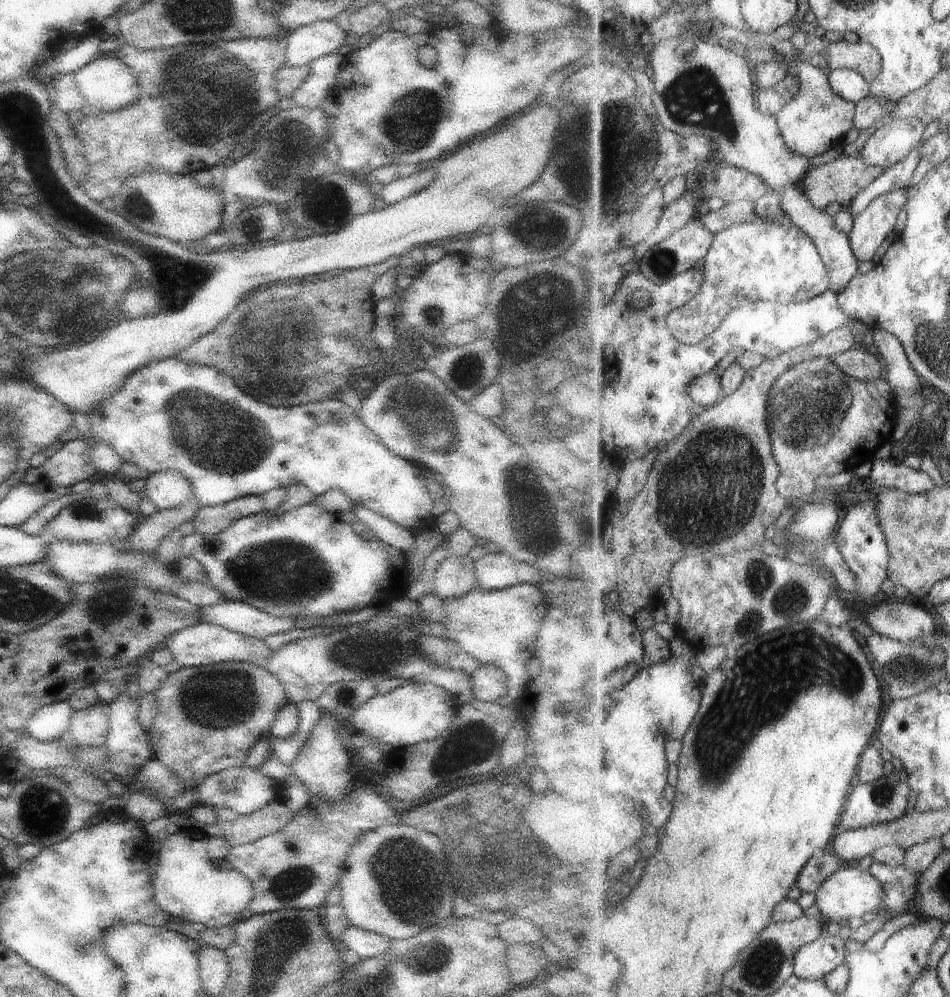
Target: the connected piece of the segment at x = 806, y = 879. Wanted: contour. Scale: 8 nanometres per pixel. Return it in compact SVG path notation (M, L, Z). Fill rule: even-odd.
M818 849L811 861L805 866L798 879L797 887L804 892L817 893L822 885L845 865L835 852Z

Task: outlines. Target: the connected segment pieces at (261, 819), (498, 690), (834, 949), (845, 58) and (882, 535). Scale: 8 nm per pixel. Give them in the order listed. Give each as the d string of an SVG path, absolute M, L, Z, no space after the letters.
M280 797L267 802L252 814L240 814L230 807L215 807L219 826L231 847L260 840L282 830L294 816L290 807Z
M481 664L471 677L473 693L479 701L495 703L508 694L508 677L499 666Z
M822 935L797 954L795 974L803 979L825 979L846 963L847 940L840 935Z
M848 40L828 43L824 53L832 70L848 67L861 72L871 84L878 80L883 69L883 56L873 44L859 40L852 44Z
M876 497L849 504L846 520L842 521L838 536L834 542L840 547L842 554L858 575L858 588L854 595L863 605L880 602L883 597L882 584L889 578L891 554L885 530L881 525L881 516L878 514L878 499Z

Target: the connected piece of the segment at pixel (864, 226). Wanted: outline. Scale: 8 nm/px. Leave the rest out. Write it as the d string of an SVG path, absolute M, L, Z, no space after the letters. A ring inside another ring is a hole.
M907 184L901 190L884 193L856 215L853 230L849 235L860 261L874 261L885 240L896 233L894 228L900 212L907 208L911 188Z

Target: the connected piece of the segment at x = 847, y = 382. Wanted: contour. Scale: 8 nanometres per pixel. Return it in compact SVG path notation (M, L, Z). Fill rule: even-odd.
M816 357L785 372L771 390L769 411L774 454L782 471L777 487L792 504L813 501L820 495L818 479L856 470L861 464L874 461L880 448L890 443L890 433L900 419L893 384L885 375L870 382L858 380L844 372L832 357Z

